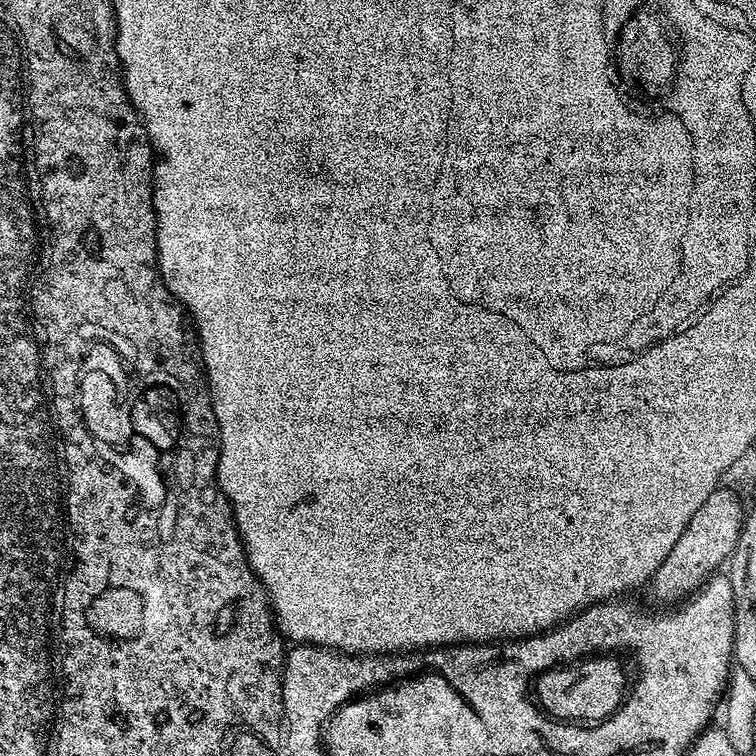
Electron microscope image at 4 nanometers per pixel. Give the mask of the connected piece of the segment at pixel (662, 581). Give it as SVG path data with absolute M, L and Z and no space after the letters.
M717 490L698 506L694 518L686 522L686 530L682 530L682 538L674 542L674 550L666 554L666 558L652 575L650 589L660 600L680 600L688 596L720 563L731 557L736 549L740 531L744 528L746 508L740 505L738 497L725 490Z

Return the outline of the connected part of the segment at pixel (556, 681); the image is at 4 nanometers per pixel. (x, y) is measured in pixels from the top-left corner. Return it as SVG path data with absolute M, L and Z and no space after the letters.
M612 654L591 655L587 659L576 662L584 672L600 672L600 680L592 680L592 688L596 688L596 696L588 696L584 692L584 680L580 680L580 688L572 684L572 696L568 696L568 676L548 676L545 672L535 677L534 700L550 717L578 718L579 723L587 726L612 716L626 699L630 688L630 676L624 673L623 659Z

